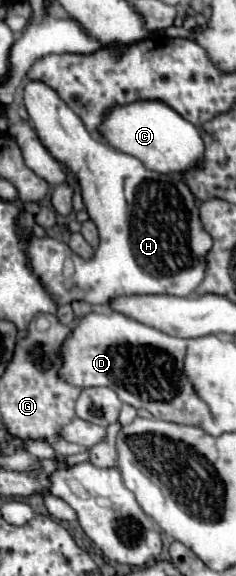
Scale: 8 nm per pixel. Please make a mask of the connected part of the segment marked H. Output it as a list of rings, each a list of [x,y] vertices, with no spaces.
[[[40,81],[24,87],[24,105],[42,145],[78,183],[86,211],[100,233],[100,245],[90,261],[82,261],[66,243],[52,237],[28,239],[28,263],[54,303],[64,305],[78,299],[104,305],[118,295],[192,295],[206,277],[212,237],[200,221],[190,187],[180,179],[146,169],[136,157],[88,133],[80,117]]]

